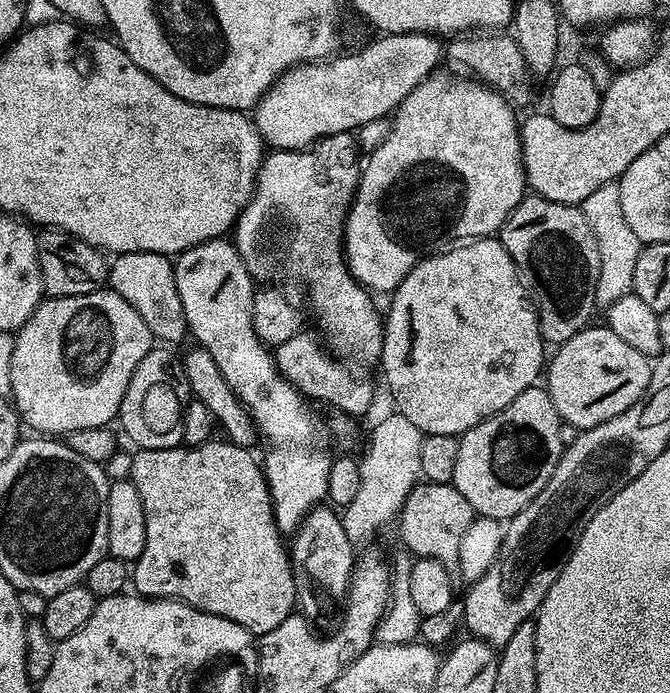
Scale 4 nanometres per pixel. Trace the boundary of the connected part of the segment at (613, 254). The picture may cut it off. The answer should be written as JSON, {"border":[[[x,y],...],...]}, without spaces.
{"border":[[[619,183],[598,186],[590,198],[582,205],[586,222],[590,222],[590,230],[594,230],[594,242],[598,242],[598,286],[596,287],[596,303],[607,306],[618,302],[627,292],[632,291],[634,282],[634,266],[638,263],[641,242],[638,234],[630,230],[626,217],[622,215],[622,198]]]}

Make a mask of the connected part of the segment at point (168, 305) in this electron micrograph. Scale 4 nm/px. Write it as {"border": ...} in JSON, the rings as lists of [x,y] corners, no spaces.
{"border":[[[124,250],[108,266],[107,287],[117,292],[142,317],[142,322],[151,330],[157,341],[168,346],[176,346],[183,336],[189,335],[186,314],[182,310],[182,298],[178,298],[176,269],[169,257],[155,250]]]}

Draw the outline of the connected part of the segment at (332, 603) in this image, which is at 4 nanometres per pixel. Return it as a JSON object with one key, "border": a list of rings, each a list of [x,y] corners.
{"border":[[[335,507],[311,508],[291,537],[290,559],[299,615],[309,622],[335,617],[348,598],[354,563],[354,545],[346,534],[341,513]]]}

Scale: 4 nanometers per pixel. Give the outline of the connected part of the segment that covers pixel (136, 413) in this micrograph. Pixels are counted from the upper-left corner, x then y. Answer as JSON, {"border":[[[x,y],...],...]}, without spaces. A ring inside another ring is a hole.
{"border":[[[154,346],[146,358],[138,362],[130,386],[126,386],[118,424],[124,427],[125,434],[136,443],[137,449],[181,447],[182,414],[184,405],[189,403],[190,393],[183,363],[172,352],[175,351]]]}

